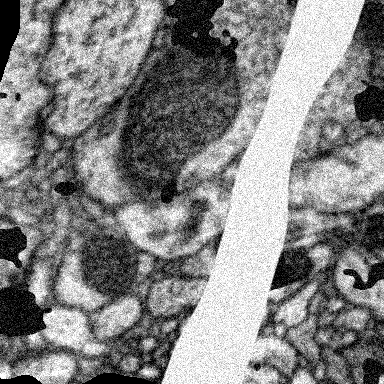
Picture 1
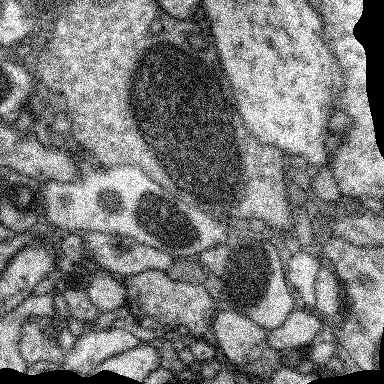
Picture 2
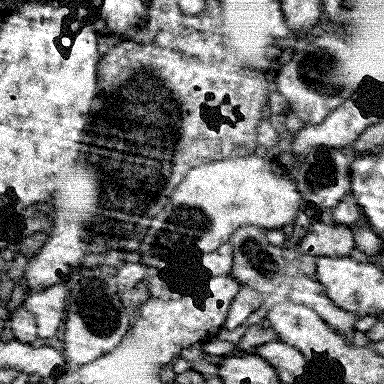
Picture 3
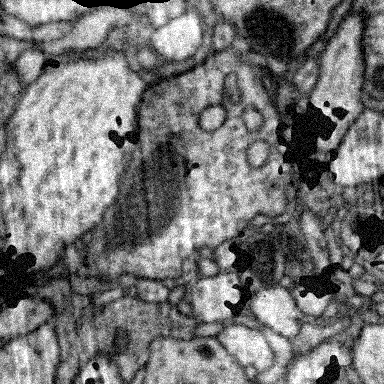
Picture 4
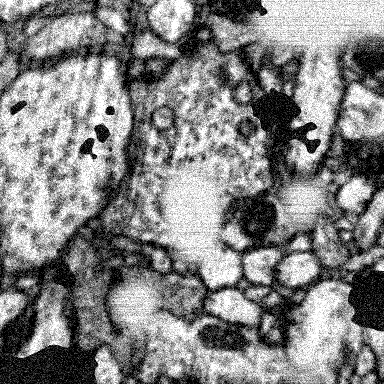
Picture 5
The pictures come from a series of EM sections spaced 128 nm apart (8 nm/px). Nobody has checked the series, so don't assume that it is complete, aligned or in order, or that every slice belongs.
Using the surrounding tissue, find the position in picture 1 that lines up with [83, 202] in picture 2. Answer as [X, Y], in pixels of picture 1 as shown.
[328, 226]

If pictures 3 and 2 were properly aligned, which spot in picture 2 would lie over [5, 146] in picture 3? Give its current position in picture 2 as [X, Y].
[313, 106]

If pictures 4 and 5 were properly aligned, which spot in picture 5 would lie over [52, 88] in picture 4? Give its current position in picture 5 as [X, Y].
[41, 69]

